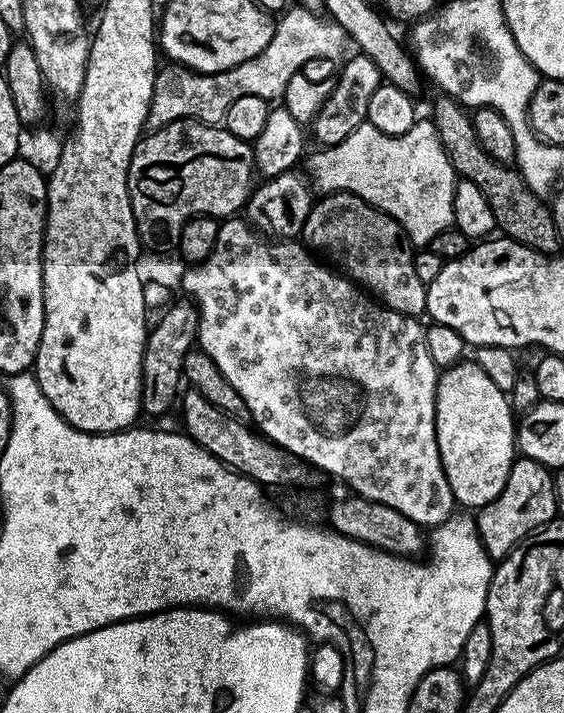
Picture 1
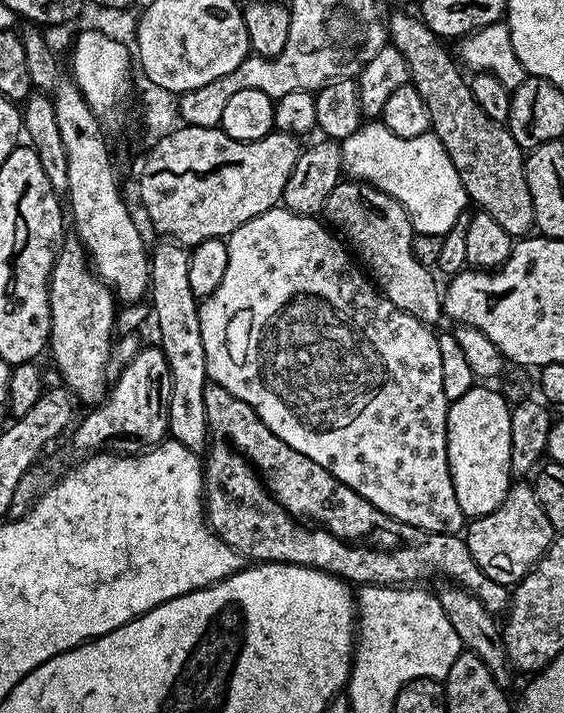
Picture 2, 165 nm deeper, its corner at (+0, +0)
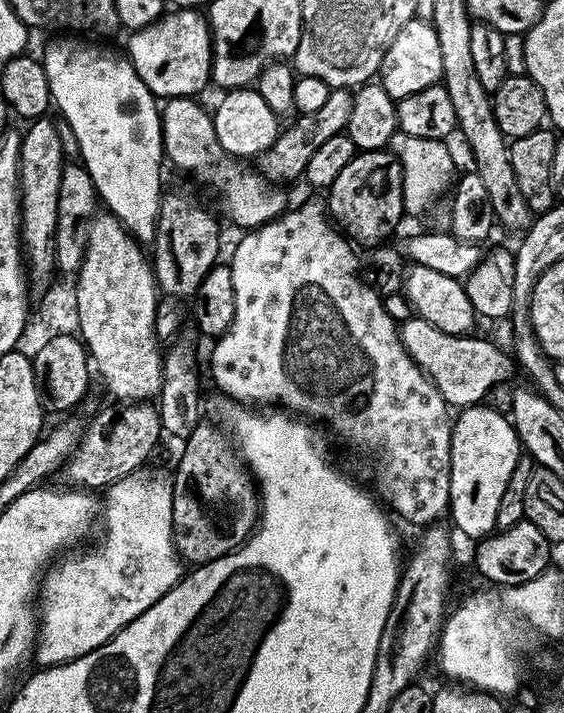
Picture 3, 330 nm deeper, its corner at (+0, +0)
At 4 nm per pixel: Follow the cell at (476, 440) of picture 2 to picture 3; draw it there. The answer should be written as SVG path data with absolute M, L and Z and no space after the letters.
M483 402L463 409L457 416L452 426L448 507L456 523L455 531L476 542L496 528L498 502L502 502L506 482L510 482L510 474L514 474L514 466L521 458L522 445L511 419Z

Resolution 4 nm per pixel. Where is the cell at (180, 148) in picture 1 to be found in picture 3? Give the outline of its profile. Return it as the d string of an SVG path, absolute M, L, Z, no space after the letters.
M333 88L330 98L326 98L319 110L314 114L305 116L297 115L292 125L285 127L280 135L276 137L268 149L258 158L258 172L273 185L287 185L287 180L296 180L304 176L307 163L313 157L314 152L320 146L325 145L330 138L343 133L348 127L350 118L350 106L352 105L352 92L347 88Z

